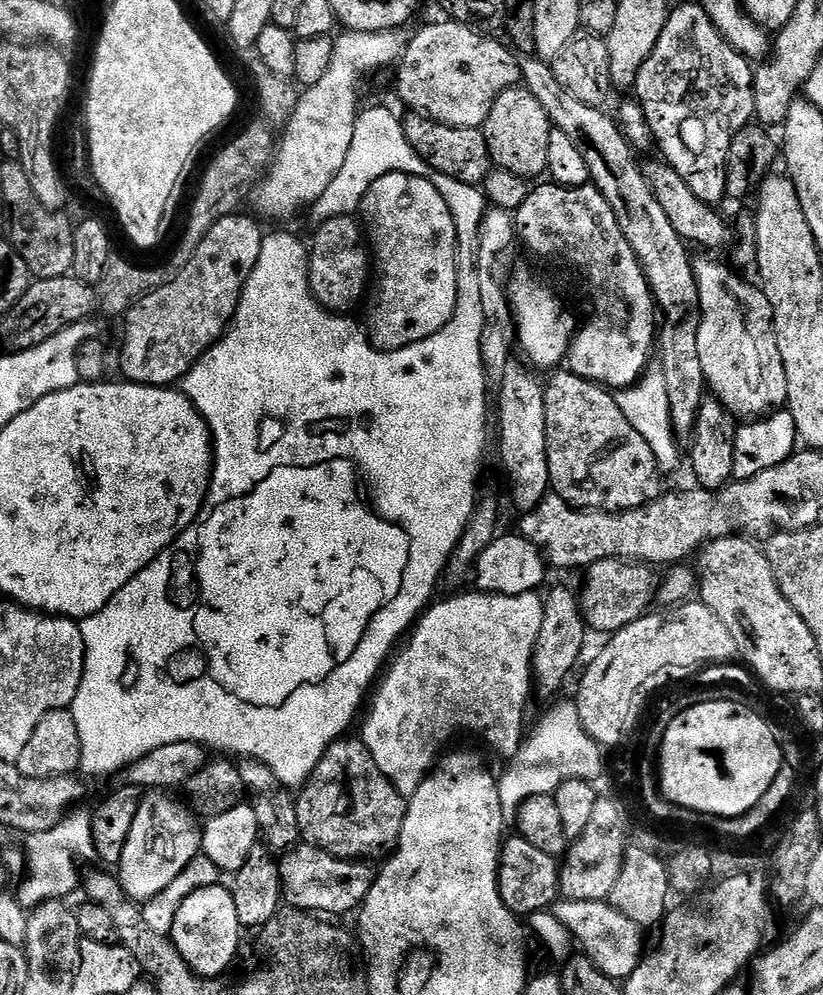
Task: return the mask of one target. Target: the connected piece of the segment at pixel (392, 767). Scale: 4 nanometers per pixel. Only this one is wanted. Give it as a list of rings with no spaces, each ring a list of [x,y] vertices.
[[[469,590],[465,596],[452,596],[449,600],[442,601],[441,604],[435,604],[433,603],[417,619],[414,627],[411,629],[410,635],[403,641],[403,644],[405,643],[404,649],[402,649],[402,644],[399,651],[391,657],[386,671],[379,677],[378,683],[371,693],[370,703],[367,705],[367,708],[369,707],[368,717],[364,720],[362,739],[365,746],[370,750],[370,754],[378,766],[378,770],[382,770],[384,777],[405,798],[410,798],[418,790],[418,786],[422,786],[422,782],[437,763],[438,757],[449,747],[447,744],[459,732],[465,732],[468,736],[481,736],[498,755],[505,756],[505,758],[513,757],[525,741],[526,728],[524,730],[524,719],[528,716],[528,699],[534,696],[534,681],[531,677],[532,648],[535,646],[536,639],[538,638],[538,626],[542,626],[542,610],[544,609],[543,599],[536,592],[527,592],[526,594],[518,594],[517,596],[489,596],[482,592]]]

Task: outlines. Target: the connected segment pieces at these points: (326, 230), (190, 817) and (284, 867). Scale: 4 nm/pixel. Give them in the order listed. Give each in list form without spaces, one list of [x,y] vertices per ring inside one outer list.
[[[352,216],[330,218],[315,232],[308,253],[308,291],[329,312],[351,313],[351,308],[365,299],[370,284],[370,248],[361,221]]]
[[[162,790],[143,795],[118,865],[118,879],[123,890],[137,902],[161,893],[201,853],[203,827],[199,819],[169,796]]]
[[[300,842],[291,850],[285,851],[279,857],[278,863],[283,903],[287,907],[300,908],[313,914],[331,916],[330,914],[350,911],[353,913],[363,904],[375,880],[375,871],[369,863],[339,860],[307,842]]]

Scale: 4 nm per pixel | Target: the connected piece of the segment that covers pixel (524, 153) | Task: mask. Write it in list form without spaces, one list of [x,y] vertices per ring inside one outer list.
[[[526,87],[507,88],[490,106],[490,114],[484,119],[483,134],[489,158],[501,172],[509,176],[521,176],[532,182],[543,177],[548,170],[546,153],[550,151],[550,134],[553,124],[541,103]]]

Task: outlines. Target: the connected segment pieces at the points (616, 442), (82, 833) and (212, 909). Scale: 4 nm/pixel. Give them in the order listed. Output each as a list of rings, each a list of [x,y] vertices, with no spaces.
[[[556,370],[551,373],[552,376],[546,380],[544,390],[544,406],[546,418],[546,462],[548,463],[548,482],[551,491],[555,495],[560,496],[569,506],[574,508],[583,508],[593,512],[625,512],[626,510],[634,510],[641,508],[644,504],[651,504],[657,496],[661,495],[660,479],[662,479],[661,471],[656,467],[655,456],[647,445],[646,440],[630,426],[630,422],[626,420],[622,410],[618,408],[616,397],[609,389],[601,388],[599,384],[592,384],[589,380],[584,380],[580,376],[576,376],[570,370]]]
[[[83,806],[68,813],[63,820],[45,832],[34,832],[27,837],[26,871],[20,889],[14,892],[15,898],[25,910],[36,908],[47,900],[68,898],[72,891],[82,884],[82,872],[76,869],[79,860],[96,860],[92,838],[92,814]]]
[[[215,884],[190,894],[190,898],[182,902],[182,907],[178,909],[178,918],[174,918],[170,939],[178,954],[196,975],[217,978],[216,976],[222,975],[231,966],[232,959],[240,948],[240,934],[242,927],[231,891]]]

